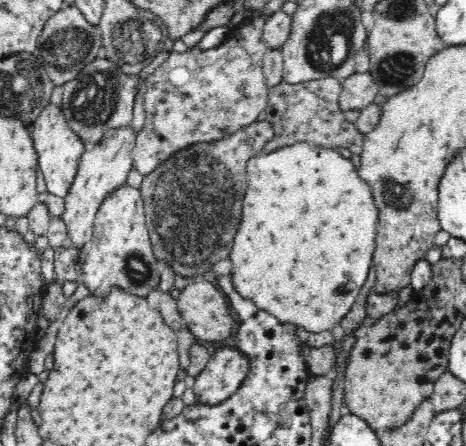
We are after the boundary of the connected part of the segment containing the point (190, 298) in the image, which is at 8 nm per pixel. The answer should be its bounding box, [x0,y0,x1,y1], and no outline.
[179,282,235,342]

